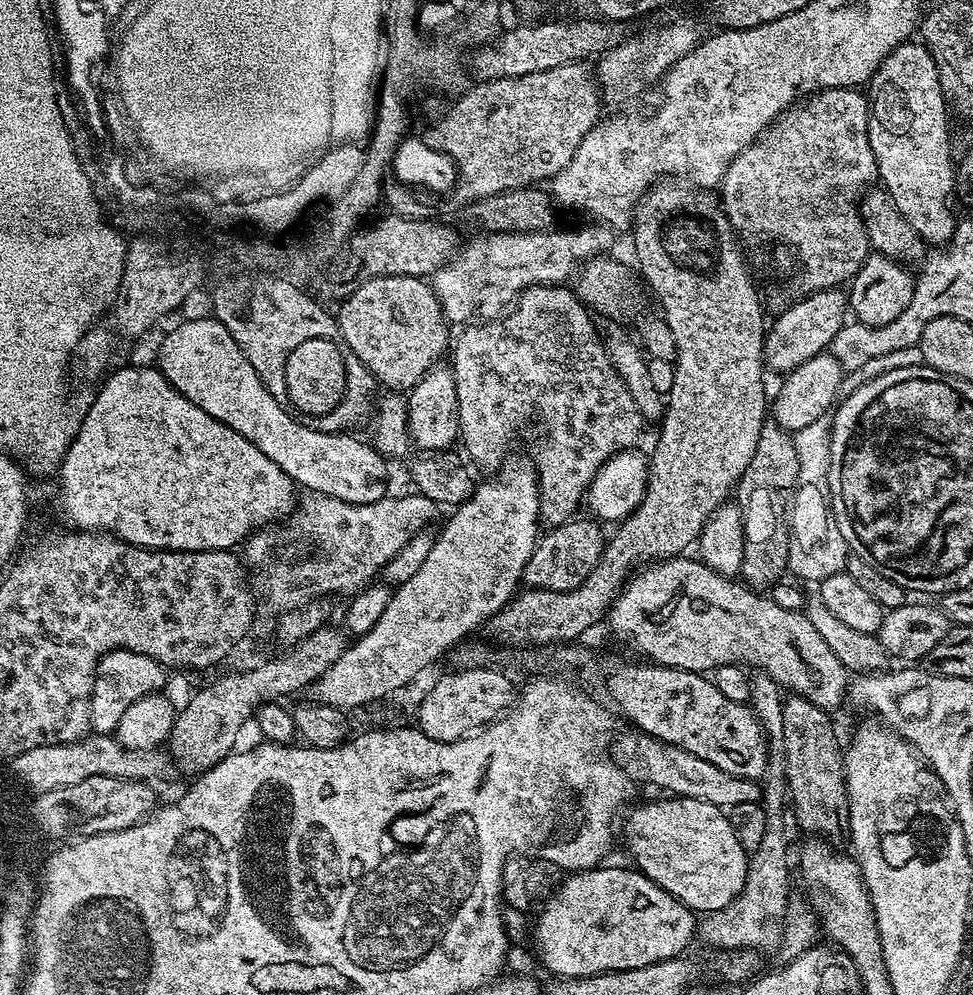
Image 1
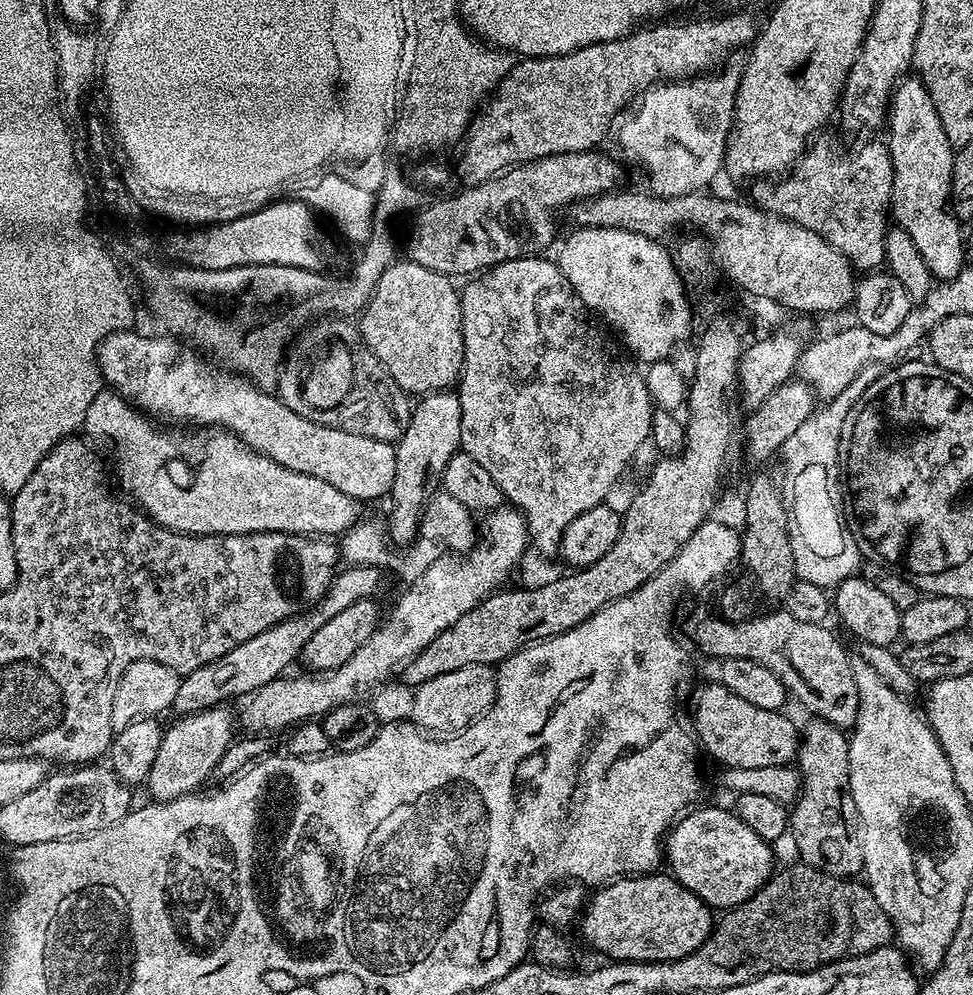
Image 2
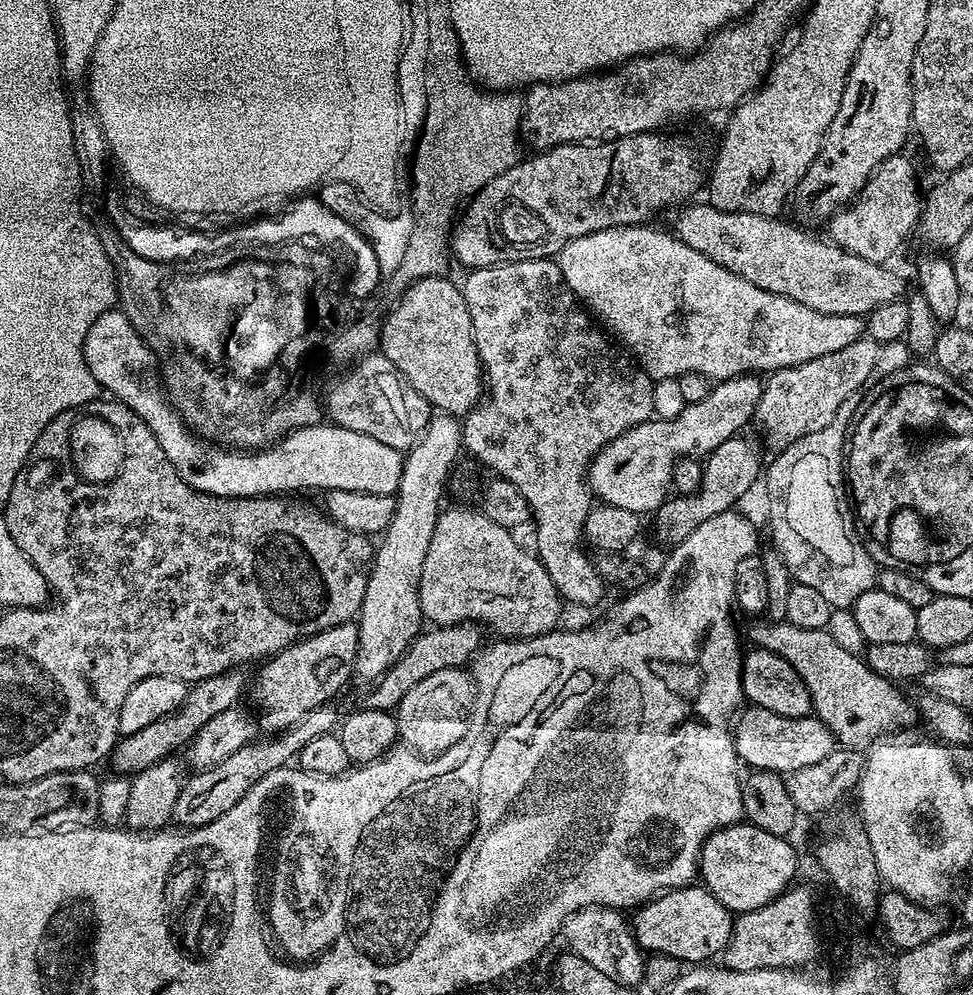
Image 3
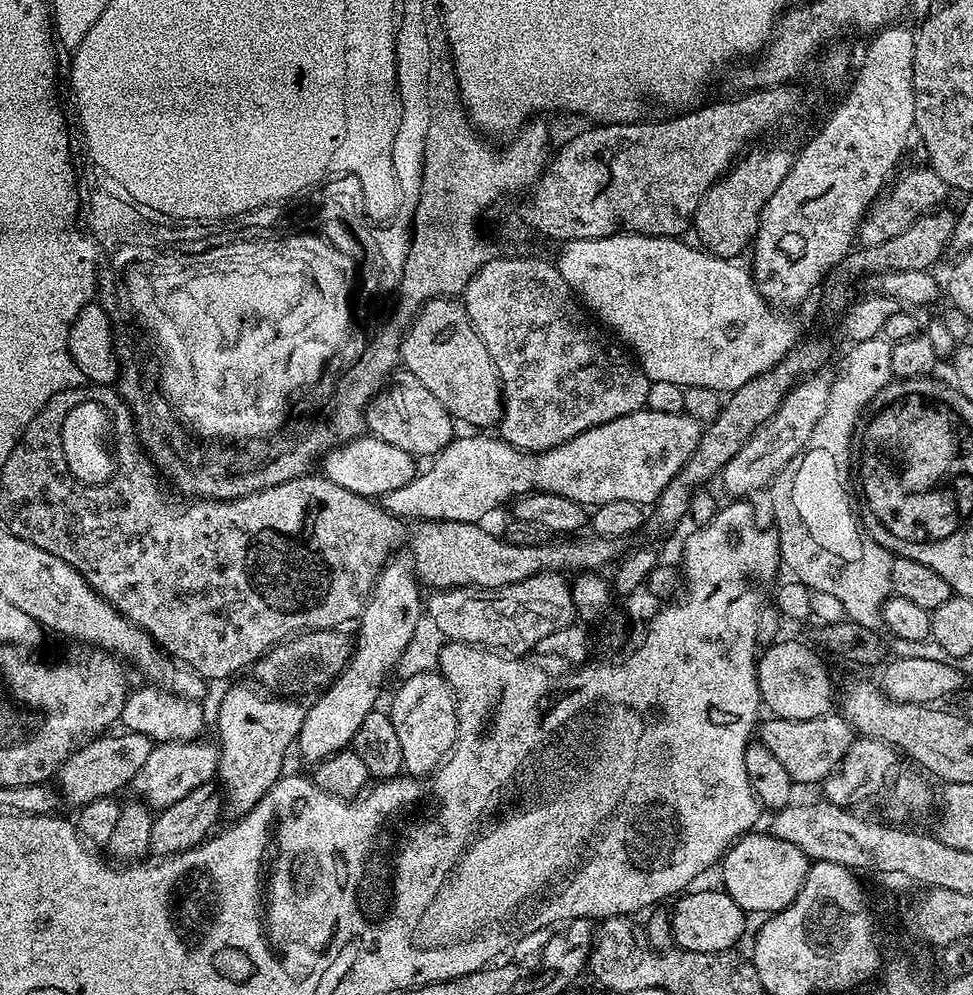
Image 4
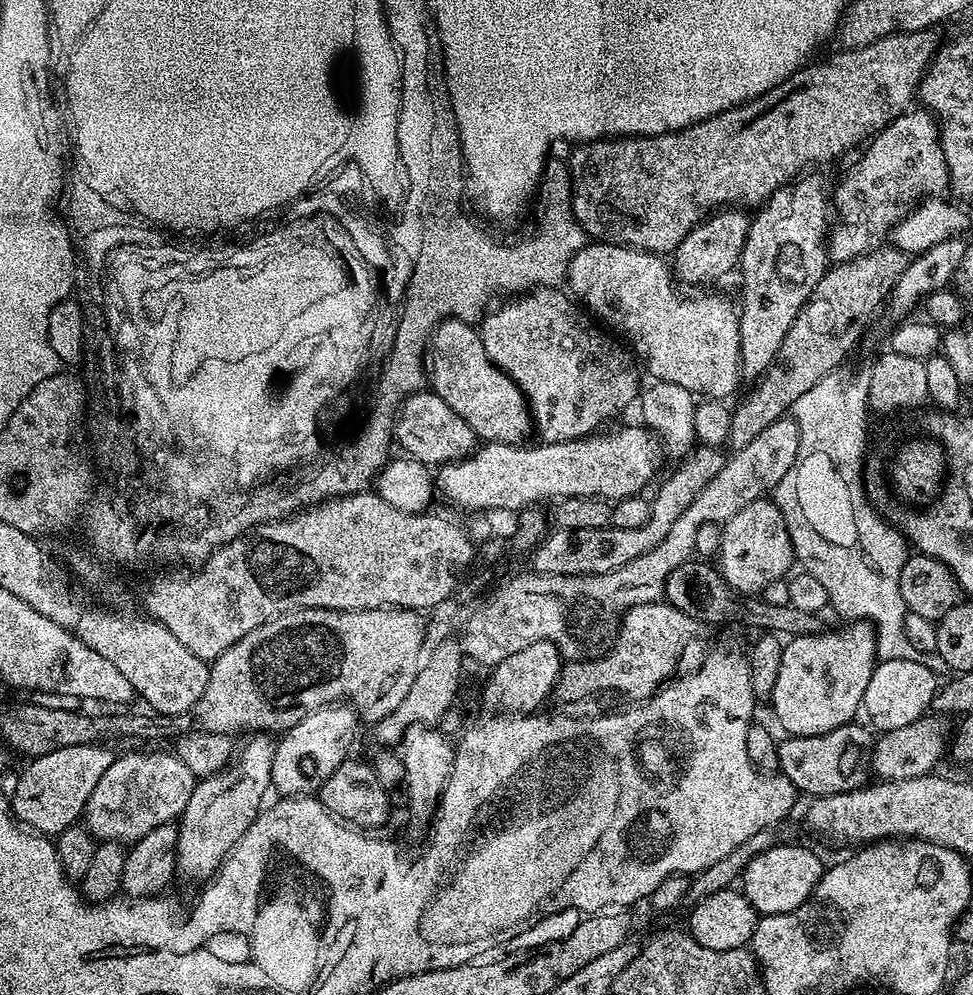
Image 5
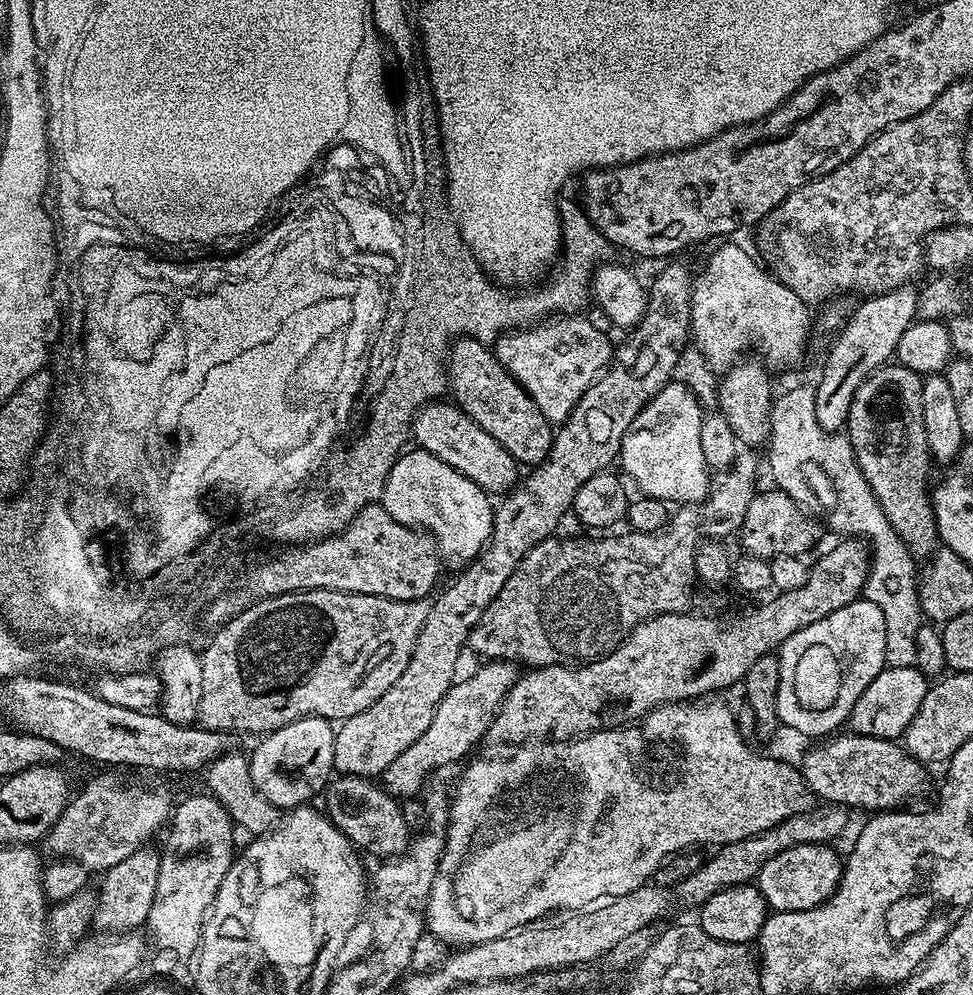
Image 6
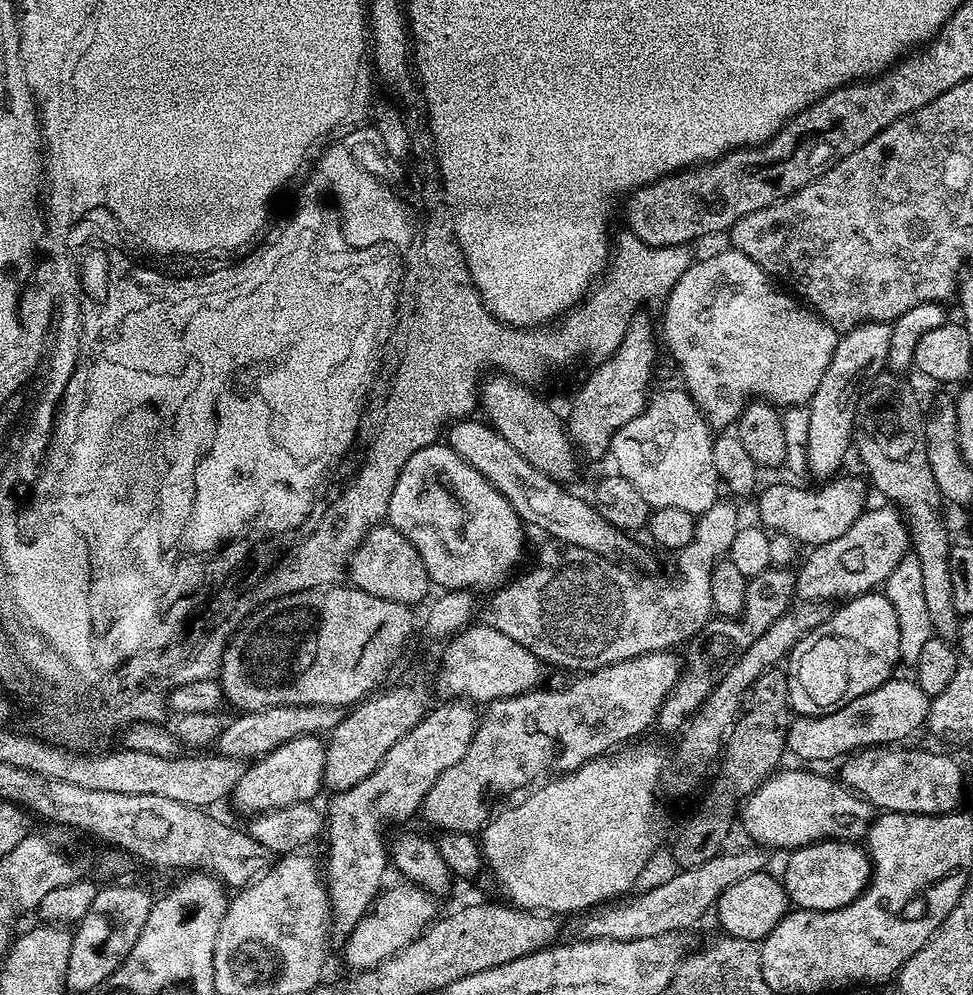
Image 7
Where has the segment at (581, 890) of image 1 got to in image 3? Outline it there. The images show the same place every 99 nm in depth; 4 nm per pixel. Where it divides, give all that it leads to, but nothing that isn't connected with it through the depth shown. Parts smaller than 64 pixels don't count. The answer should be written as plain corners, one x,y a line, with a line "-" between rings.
685,886
682,888
673,888
663,894
657,895
648,901
647,904
641,904
635,909
630,923
632,931
635,932
636,941
645,953
660,953
662,955
676,956
681,962
688,966
700,966
711,956
719,957
728,945
728,939
732,933
733,913
729,912
714,894
710,894
707,888
703,886

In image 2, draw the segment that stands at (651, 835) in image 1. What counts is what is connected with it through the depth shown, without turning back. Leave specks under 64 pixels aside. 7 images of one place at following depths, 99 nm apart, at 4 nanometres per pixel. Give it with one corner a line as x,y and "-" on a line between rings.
696,806
672,825
666,837
671,875
713,910
737,908
773,875
773,845
746,826
735,811

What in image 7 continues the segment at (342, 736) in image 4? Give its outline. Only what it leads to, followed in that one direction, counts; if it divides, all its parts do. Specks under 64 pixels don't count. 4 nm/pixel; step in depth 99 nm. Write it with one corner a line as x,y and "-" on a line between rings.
319,735
299,736
274,750
270,750
248,764
242,782
232,791
231,803
236,803
240,812
259,814
291,804
306,804
315,801
316,791
321,791
324,781
325,741

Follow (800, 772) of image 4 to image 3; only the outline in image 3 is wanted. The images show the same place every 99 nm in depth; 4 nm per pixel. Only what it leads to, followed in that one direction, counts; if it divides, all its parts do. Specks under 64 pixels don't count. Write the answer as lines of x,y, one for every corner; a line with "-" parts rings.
755,706
745,707
739,713
734,724
734,739
736,755
747,767
749,764
749,769
779,774
814,766
814,762
822,762
822,758
826,758
837,747
832,731
816,715
790,718

